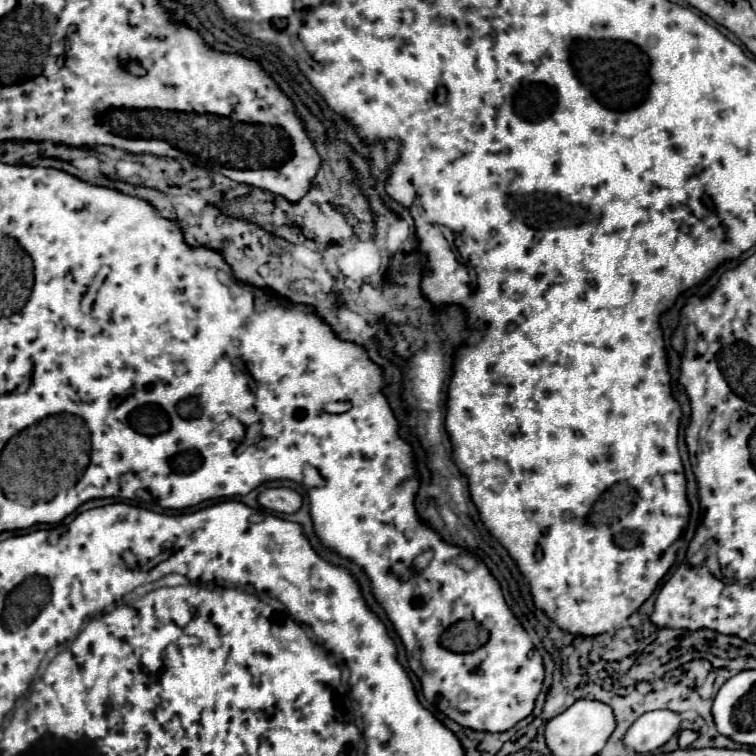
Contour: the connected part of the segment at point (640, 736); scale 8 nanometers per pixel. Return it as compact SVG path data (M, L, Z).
M650 711L644 713L624 735L624 745L638 751L650 753L662 747L672 735L680 731L682 717L674 711Z

